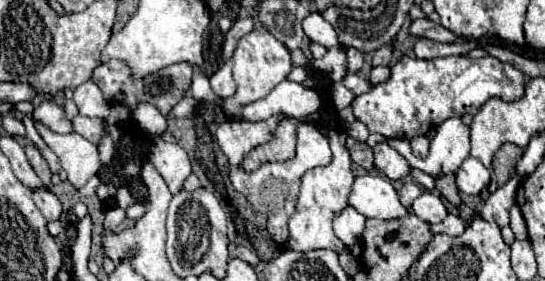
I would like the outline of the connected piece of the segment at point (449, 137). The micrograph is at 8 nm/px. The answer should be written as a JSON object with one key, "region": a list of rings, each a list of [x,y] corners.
{"region":[[[461,118],[445,120],[437,128],[437,136],[431,140],[431,150],[425,160],[413,155],[408,140],[393,138],[388,139],[387,144],[405,156],[413,168],[439,178],[445,174],[455,174],[455,170],[459,170],[463,160],[469,156],[469,128],[461,122]]]}

